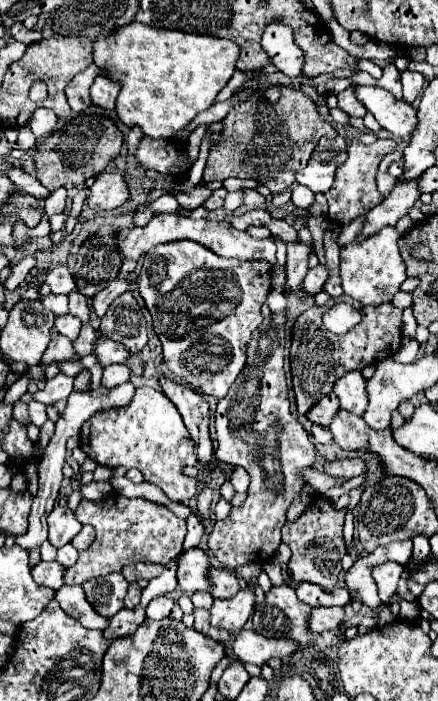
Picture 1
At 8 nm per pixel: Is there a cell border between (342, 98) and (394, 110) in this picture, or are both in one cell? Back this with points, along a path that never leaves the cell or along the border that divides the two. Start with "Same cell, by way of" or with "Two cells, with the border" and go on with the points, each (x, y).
Two cells, with the border (354, 86), (355, 97), (363, 104), (363, 107), (366, 107), (366, 110), (368, 112)

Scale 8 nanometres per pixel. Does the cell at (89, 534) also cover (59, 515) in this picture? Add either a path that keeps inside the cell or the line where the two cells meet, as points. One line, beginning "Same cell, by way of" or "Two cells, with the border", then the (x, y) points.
Two cells, with the border (71, 544), (73, 537), (75, 537), (75, 535), (77, 535), (77, 533), (79, 533), (79, 531), (82, 529), (82, 524)

